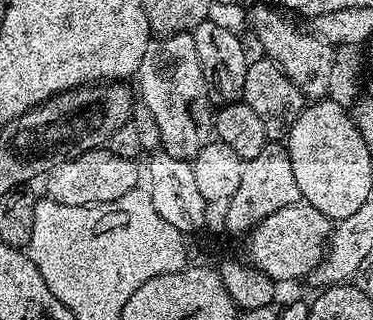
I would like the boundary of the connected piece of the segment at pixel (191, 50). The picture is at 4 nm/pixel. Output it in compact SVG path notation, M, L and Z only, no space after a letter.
M191 33L149 41L146 55L142 55L139 81L139 100L150 107L150 115L154 115L154 123L158 123L160 149L183 161L191 161L214 137L214 109L208 100L202 63L198 63L198 51Z

